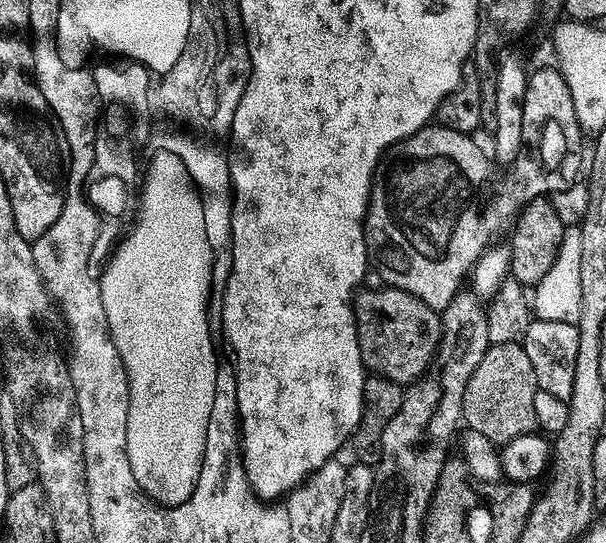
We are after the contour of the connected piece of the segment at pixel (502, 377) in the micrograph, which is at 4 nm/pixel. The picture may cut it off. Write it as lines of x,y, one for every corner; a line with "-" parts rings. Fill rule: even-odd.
509,342
491,345
484,360
476,366
464,392
462,422
470,430
488,436
495,444
516,440
516,436
535,433
536,408
532,404
538,391
536,372
532,372
532,360
528,360
525,345

